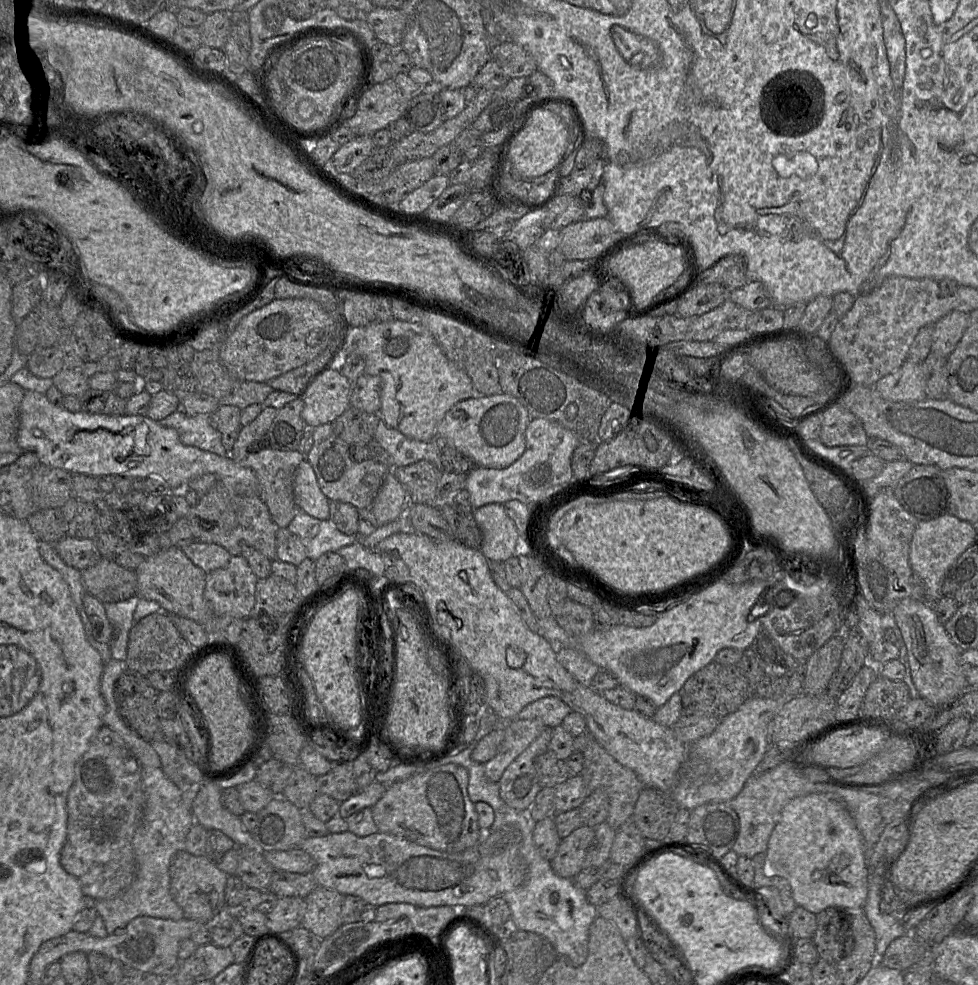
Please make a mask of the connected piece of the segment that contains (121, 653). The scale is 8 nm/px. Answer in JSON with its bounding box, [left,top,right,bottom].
[104,595,140,661]

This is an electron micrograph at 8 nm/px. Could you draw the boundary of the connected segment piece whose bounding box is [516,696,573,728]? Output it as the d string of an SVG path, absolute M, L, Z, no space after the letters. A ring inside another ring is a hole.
M555 696L539 698L526 705L516 719L540 719L547 727L561 725L563 719L573 711L564 701Z

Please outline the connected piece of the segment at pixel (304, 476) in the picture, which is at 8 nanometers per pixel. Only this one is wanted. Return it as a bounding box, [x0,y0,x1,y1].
[293,459,330,519]

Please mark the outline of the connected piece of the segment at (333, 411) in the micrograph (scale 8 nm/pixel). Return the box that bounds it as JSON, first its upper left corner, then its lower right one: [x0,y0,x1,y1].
[301,365,352,427]

